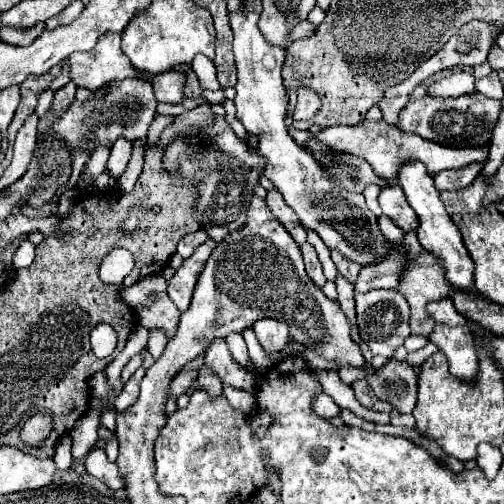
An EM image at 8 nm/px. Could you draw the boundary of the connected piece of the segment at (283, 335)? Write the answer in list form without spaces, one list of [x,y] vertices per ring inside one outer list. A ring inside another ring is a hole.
[[[262,318],[260,322],[252,324],[258,342],[268,354],[284,354],[286,344],[288,344],[288,326],[284,322],[272,320],[272,318]]]

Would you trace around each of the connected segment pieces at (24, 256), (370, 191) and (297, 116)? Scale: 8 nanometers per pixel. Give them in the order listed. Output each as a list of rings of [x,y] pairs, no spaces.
[[[24,240],[14,254],[14,268],[24,268],[32,264],[32,260],[34,260],[34,244],[30,240]]]
[[[368,184],[366,190],[364,190],[366,204],[368,204],[368,208],[370,208],[376,216],[382,214],[382,210],[380,210],[380,206],[378,206],[378,194],[380,194],[380,186],[376,186],[376,184]]]
[[[300,88],[298,90],[298,104],[294,110],[294,120],[310,120],[320,108],[320,96],[312,92],[310,88]]]

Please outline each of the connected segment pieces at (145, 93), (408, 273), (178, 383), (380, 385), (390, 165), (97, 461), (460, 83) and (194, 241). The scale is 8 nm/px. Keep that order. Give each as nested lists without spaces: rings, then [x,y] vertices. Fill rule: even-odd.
[[[142,80],[112,82],[112,88],[102,98],[92,98],[92,100],[88,100],[84,104],[74,100],[74,104],[42,136],[60,134],[60,136],[64,136],[68,140],[70,148],[74,148],[78,144],[78,140],[84,138],[84,136],[96,136],[94,146],[106,144],[106,142],[112,144],[120,136],[134,142],[138,138],[146,136],[154,116],[156,116],[156,98],[154,98],[154,90],[152,90],[152,86],[148,82],[142,82]]]
[[[416,230],[406,232],[400,242],[388,242],[388,256],[396,254],[396,252],[402,252],[406,256],[406,264],[404,264],[404,270],[400,274],[400,282],[398,282],[396,290],[410,304],[410,328],[412,328],[412,334],[428,336],[432,332],[432,328],[434,328],[434,322],[426,312],[426,304],[430,300],[442,300],[450,292],[450,284],[444,280],[444,266],[442,266],[442,262],[438,258],[434,258],[432,254],[428,254],[428,252],[424,252],[420,248]]]
[[[204,356],[196,358],[194,362],[188,362],[188,366],[184,366],[184,370],[180,370],[180,374],[176,374],[176,378],[170,384],[170,396],[172,398],[178,398],[192,388],[192,382],[198,378],[202,364],[204,364]]]
[[[390,360],[378,368],[378,374],[370,376],[368,382],[380,400],[390,402],[402,414],[412,414],[418,394],[418,376],[410,364]]]
[[[360,122],[356,126],[330,126],[320,130],[318,134],[312,132],[300,132],[294,126],[288,128],[290,136],[298,146],[308,150],[320,164],[330,164],[332,158],[326,158],[330,154],[354,154],[364,158],[378,178],[382,178],[388,186],[394,186],[398,182],[400,168],[408,162],[422,162],[430,176],[438,174],[440,170],[458,170],[468,164],[484,164],[488,158],[488,146],[474,146],[474,148],[452,148],[452,146],[440,146],[438,142],[428,142],[416,134],[408,134],[398,130],[392,124],[380,122]]]
[[[96,446],[92,448],[88,454],[86,454],[86,460],[84,460],[84,466],[86,466],[86,472],[98,480],[102,480],[110,490],[120,490],[124,488],[124,482],[118,474],[118,466],[114,462],[110,462],[106,458],[106,452],[102,446]]]
[[[456,70],[456,72],[452,72],[452,76],[432,82],[428,86],[426,94],[436,96],[436,98],[456,98],[456,96],[464,96],[464,94],[474,94],[476,92],[474,82],[476,82],[476,78],[470,72]]]
[[[203,229],[188,234],[180,240],[180,244],[177,246],[177,252],[180,252],[183,259],[186,259],[190,257],[190,254],[194,254],[195,248],[203,244],[207,239],[209,239],[209,236]]]

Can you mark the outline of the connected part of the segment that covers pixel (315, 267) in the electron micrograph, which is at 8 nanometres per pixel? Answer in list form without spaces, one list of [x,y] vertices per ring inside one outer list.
[[[306,242],[300,246],[302,250],[302,258],[304,258],[304,264],[306,264],[306,274],[310,276],[310,280],[316,284],[316,286],[324,286],[326,284],[326,276],[322,272],[322,266],[320,266],[320,260],[316,256],[316,250]]]

